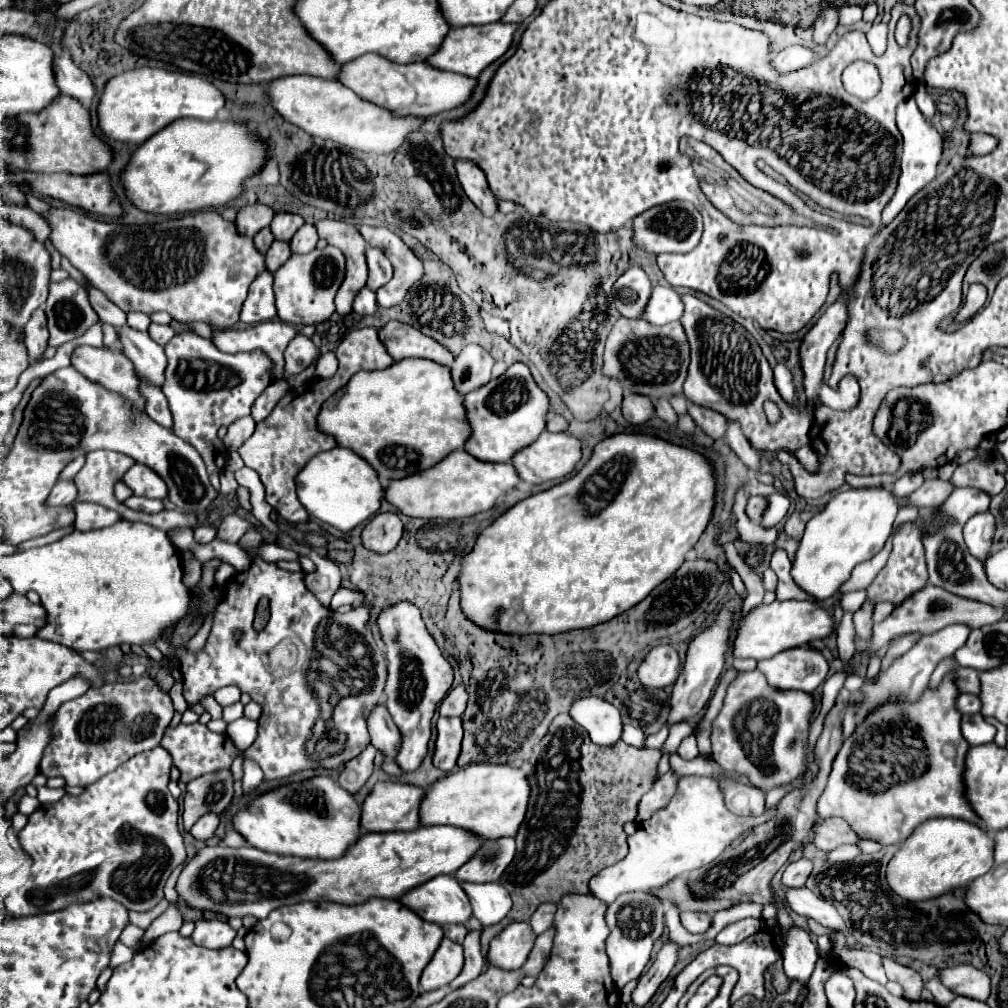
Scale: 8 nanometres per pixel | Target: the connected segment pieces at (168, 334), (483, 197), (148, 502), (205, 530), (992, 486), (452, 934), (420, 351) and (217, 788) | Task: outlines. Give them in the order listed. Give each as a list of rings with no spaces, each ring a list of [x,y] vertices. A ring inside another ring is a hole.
[[[152,323],[150,329],[148,329],[148,333],[150,333],[150,337],[152,337],[158,345],[162,345],[162,347],[168,345],[168,341],[176,335],[170,325],[158,325],[158,323]]]
[[[456,159],[456,171],[458,179],[462,183],[464,193],[470,197],[470,201],[488,217],[494,217],[498,213],[498,199],[492,195],[486,183],[484,171],[466,159]]]
[[[130,497],[124,501],[124,505],[134,509],[134,511],[144,511],[144,513],[162,513],[164,511],[162,501],[148,499],[148,497]]]
[[[198,525],[194,529],[194,541],[196,543],[210,543],[216,537],[216,529],[212,525]]]
[[[990,455],[986,461],[972,459],[960,465],[954,471],[950,483],[954,485],[954,489],[972,487],[972,489],[980,489],[994,497],[1006,485],[1004,473],[1006,473],[1006,463],[998,455]]]
[[[444,925],[442,929],[444,929],[444,935],[446,935],[448,939],[456,941],[456,943],[462,943],[464,937],[466,937],[466,933],[468,933],[464,925]]]
[[[390,321],[378,333],[380,333],[380,341],[386,345],[386,349],[394,357],[394,361],[408,359],[408,357],[432,359],[442,365],[452,365],[452,361],[454,361],[454,355],[448,349],[444,349],[444,345],[440,345],[432,337],[420,333],[412,325],[404,325],[400,321]]]
[[[216,771],[192,779],[184,795],[184,829],[190,831],[192,825],[206,813],[222,813],[232,801],[232,773]]]

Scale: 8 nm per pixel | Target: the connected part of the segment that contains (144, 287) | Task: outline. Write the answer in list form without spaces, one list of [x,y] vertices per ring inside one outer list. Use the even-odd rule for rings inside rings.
[[[50,207],[40,215],[50,225],[48,241],[52,247],[126,313],[142,311],[150,315],[166,311],[180,323],[200,321],[220,329],[232,329],[238,325],[238,315],[250,283],[266,269],[264,255],[258,253],[252,239],[238,235],[234,223],[224,221],[216,211],[200,211],[190,217],[170,219],[156,225],[104,223],[70,207]]]

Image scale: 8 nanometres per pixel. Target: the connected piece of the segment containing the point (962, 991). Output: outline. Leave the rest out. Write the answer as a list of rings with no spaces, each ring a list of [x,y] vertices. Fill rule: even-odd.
[[[956,965],[950,969],[942,969],[940,977],[942,983],[956,995],[972,997],[978,1001],[986,1001],[990,997],[992,991],[990,977],[984,971],[974,969],[972,965]]]

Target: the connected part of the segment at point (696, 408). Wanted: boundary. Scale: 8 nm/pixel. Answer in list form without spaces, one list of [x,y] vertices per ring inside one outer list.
[[[688,403],[688,413],[690,417],[694,419],[694,423],[706,433],[710,435],[712,439],[722,439],[724,433],[726,433],[726,419],[716,413],[716,411],[710,411],[710,409],[704,409],[700,405],[694,405],[694,403]]]

